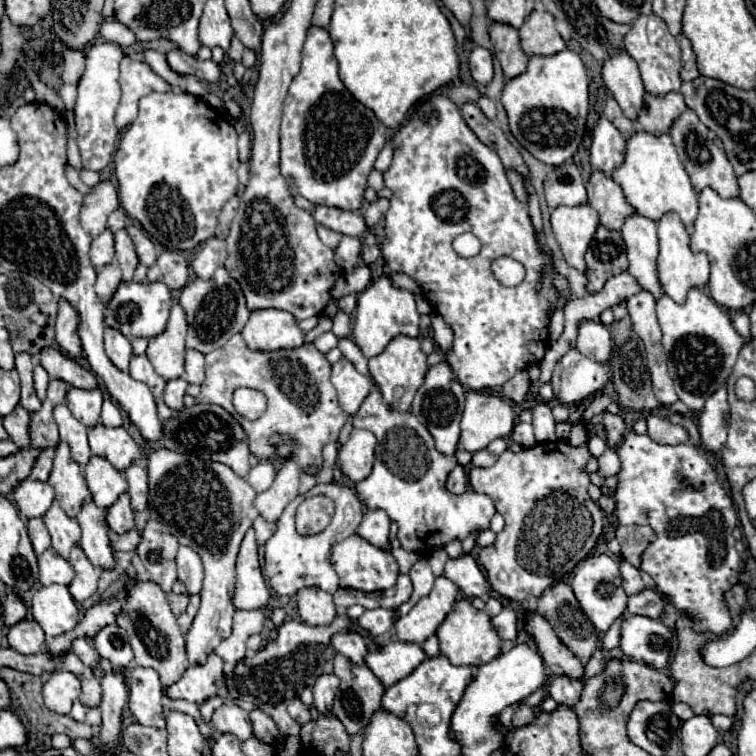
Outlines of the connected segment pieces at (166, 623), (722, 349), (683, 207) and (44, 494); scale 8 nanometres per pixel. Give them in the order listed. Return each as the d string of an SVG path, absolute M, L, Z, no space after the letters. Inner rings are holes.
M129 580L129 600L125 606L125 612L117 618L117 624L125 628L131 636L131 648L135 652L135 664L143 668L153 668L159 672L163 688L169 688L175 684L183 672L189 668L187 656L185 656L185 640L181 634L181 628L177 624L175 614L171 612L167 604L165 592L153 582L141 582L141 580Z
M691 288L683 304L677 304L663 294L657 300L657 318L663 332L661 344L667 356L669 376L675 382L675 392L689 410L701 410L705 400L729 378L745 340L737 336L727 310L699 288Z
M645 130L635 132L627 140L623 164L613 170L613 180L621 184L625 198L637 212L641 212L641 216L659 220L665 212L677 212L687 228L693 226L699 212L699 194L693 190L669 134L655 136Z
M23 480L15 488L15 502L25 518L41 518L49 510L55 498L55 490L47 482Z

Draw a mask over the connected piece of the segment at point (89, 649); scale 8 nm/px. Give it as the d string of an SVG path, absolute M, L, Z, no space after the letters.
M77 638L77 640L73 642L73 652L81 658L81 662L83 662L85 666L89 666L89 668L95 668L95 666L97 666L99 654L97 654L97 650L95 650L95 646L93 646L91 642Z

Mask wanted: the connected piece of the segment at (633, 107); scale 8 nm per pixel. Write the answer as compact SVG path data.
M619 50L603 62L603 80L625 116L629 116L629 120L637 120L645 94L637 62L625 50Z

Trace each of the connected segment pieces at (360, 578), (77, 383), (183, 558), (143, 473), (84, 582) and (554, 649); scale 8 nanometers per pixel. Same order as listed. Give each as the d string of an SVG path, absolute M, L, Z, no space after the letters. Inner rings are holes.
M351 534L349 538L345 538L343 542L333 546L331 566L339 576L339 586L353 588L353 590L363 590L363 592L387 590L395 584L395 580L399 576L399 568L397 568L395 558L391 556L391 552L385 552L385 550L369 544L367 540L363 540L357 534Z
M55 348L41 350L41 366L47 370L51 380L63 380L73 388L91 390L91 388L99 386L97 378L89 370L85 370L73 358L65 356L63 352L59 352Z
M179 546L177 552L177 576L185 584L187 594L199 594L203 584L203 564L197 552L189 546Z
M131 464L127 470L125 470L125 478L129 482L129 496L131 496L131 504L133 504L133 510L141 512L147 508L147 496L149 496L149 486L147 486L147 470L137 466L137 464Z
M79 546L73 548L69 562L75 568L75 580L71 582L69 592L71 592L73 600L83 602L97 592L97 580L99 580L101 570L93 568L93 564L89 564L89 560L85 560L85 554L81 552Z
M533 612L527 618L527 632L531 636L535 636L535 646L541 652L545 664L553 670L555 676L567 676L567 678L577 678L577 680L585 680L585 666L581 664L581 660L577 660L573 656L573 652L569 652L569 648L565 648L561 644L561 640L557 640L557 636L553 636L553 628L549 628L547 620L541 620L541 616L537 616L537 612Z

